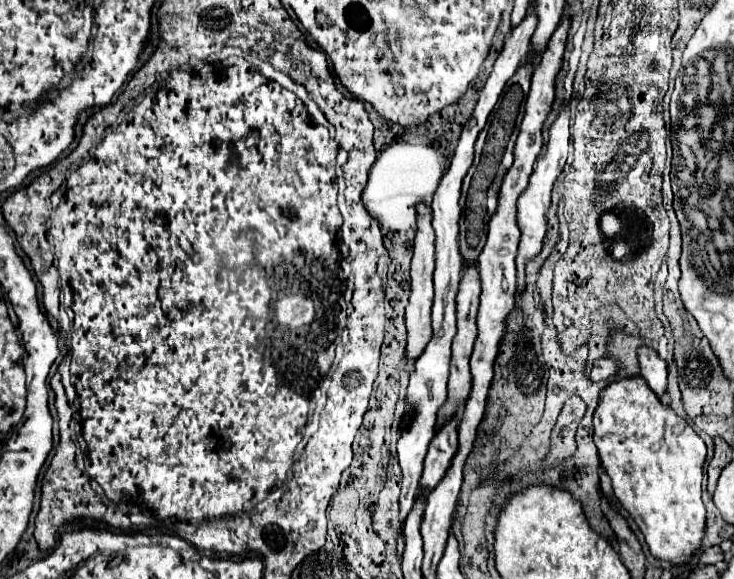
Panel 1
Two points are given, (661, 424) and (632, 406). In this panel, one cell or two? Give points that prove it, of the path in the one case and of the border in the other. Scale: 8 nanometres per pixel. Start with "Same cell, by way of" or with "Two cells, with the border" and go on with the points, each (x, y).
Same cell, by way of (659, 423)

